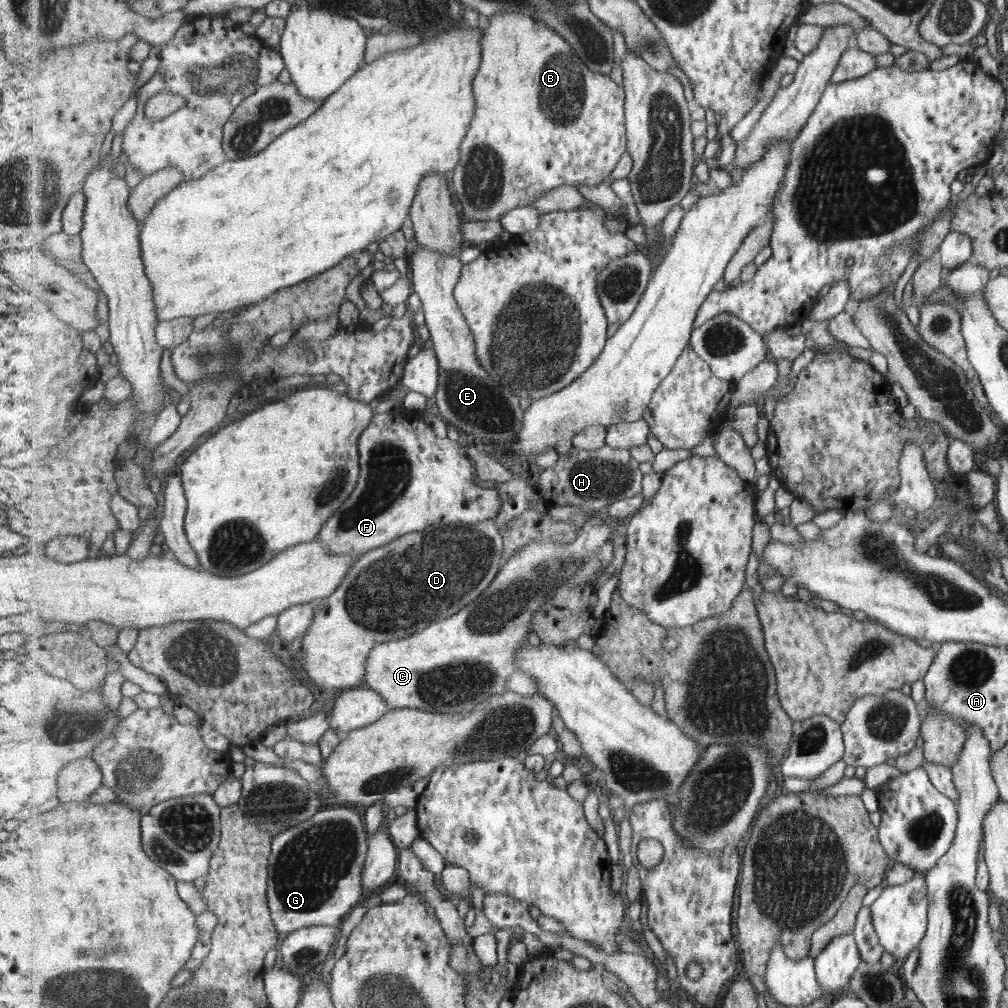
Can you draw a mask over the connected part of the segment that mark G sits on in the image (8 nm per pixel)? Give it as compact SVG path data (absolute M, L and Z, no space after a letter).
M349 806L324 809L307 822L301 822L273 838L269 860L269 906L273 922L281 936L313 925L339 924L351 910L366 898L363 890L363 866L368 856L368 834L365 822Z

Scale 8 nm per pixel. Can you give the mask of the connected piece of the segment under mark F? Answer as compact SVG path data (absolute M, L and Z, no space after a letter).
M395 405L394 408L387 413L375 414L369 427L367 427L367 429L361 433L361 437L359 437L358 450L360 455L360 480L358 481L358 485L350 498L341 506L341 509L334 514L325 526L323 526L323 530L321 530L319 536L317 536L317 539L323 542L323 545L325 545L331 553L337 553L337 555L361 556L368 553L370 550L396 541L397 537L402 538L405 534L421 532L421 530L425 530L425 528L429 528L429 526L453 525L457 522L479 525L486 521L495 520L499 512L501 512L501 504L503 504L503 501L501 501L499 492L493 489L493 486L488 484L479 486L479 484L475 482L475 474L473 474L475 468L473 468L473 462L471 462L467 455L467 450L463 448L459 441L450 440L447 437L439 438L439 436L433 432L433 428L420 418L420 413L412 412L400 405Z

